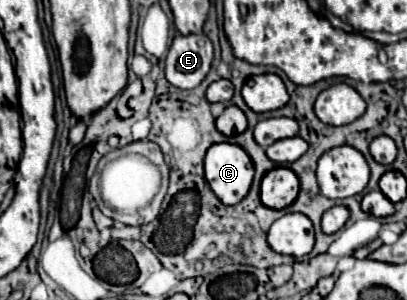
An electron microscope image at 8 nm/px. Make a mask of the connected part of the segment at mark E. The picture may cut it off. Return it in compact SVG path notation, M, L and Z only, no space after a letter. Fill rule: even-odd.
M176 35L166 55L166 79L178 89L198 87L210 71L214 49L210 39L200 35Z

